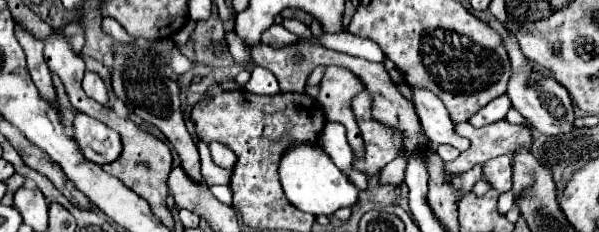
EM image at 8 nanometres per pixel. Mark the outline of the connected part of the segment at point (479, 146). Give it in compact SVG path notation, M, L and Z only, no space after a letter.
M507 119L491 123L487 127L473 127L471 123L459 123L455 132L463 137L471 137L471 147L463 151L455 161L445 163L445 177L451 179L459 173L469 171L475 163L485 163L493 157L515 153L519 149L531 149L533 135L531 125L513 125Z

